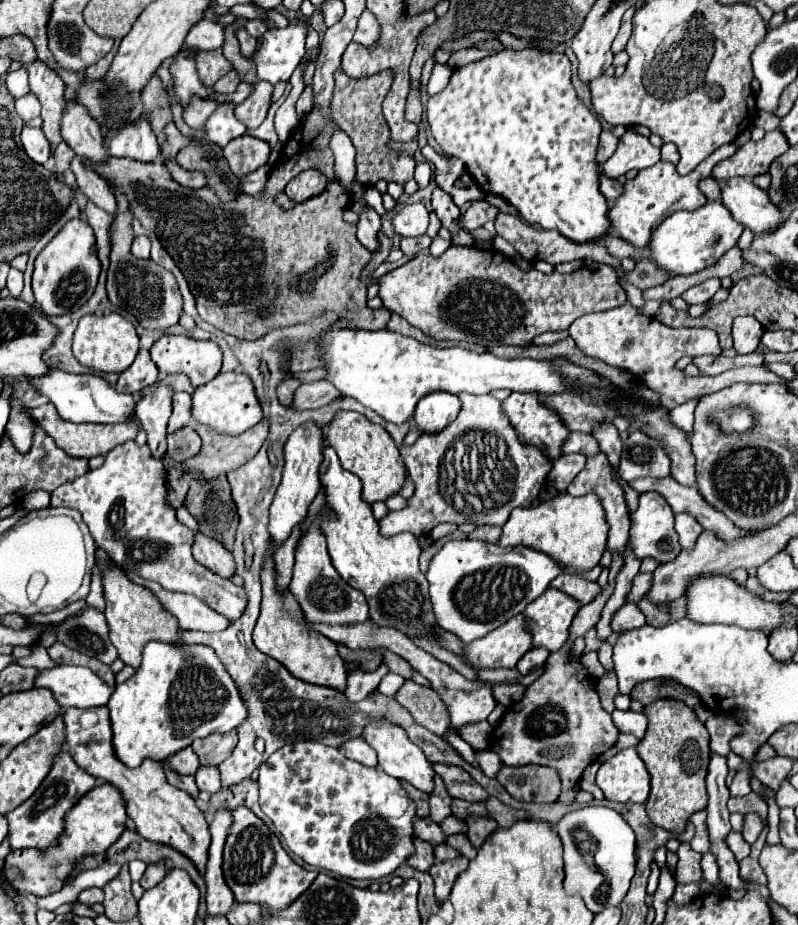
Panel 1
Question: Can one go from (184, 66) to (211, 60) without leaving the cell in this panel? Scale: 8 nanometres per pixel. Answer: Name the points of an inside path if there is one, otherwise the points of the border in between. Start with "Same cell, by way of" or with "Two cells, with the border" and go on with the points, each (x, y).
Two cells, with the border (193, 54), (196, 63), (196, 68), (199, 77), (202, 79), (203, 85), (205, 85), (205, 87), (212, 88)

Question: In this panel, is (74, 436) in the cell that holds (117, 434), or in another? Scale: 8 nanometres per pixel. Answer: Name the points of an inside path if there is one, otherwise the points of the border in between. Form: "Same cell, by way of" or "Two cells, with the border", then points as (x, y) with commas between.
Same cell, by way of (95, 436)

